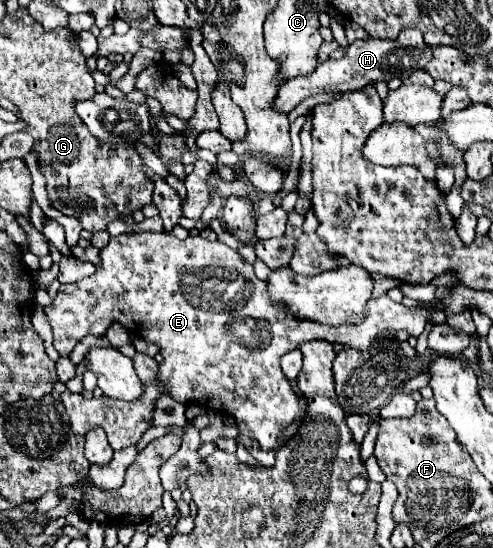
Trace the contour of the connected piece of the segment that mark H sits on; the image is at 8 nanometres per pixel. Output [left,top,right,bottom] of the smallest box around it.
[274,28,432,112]

